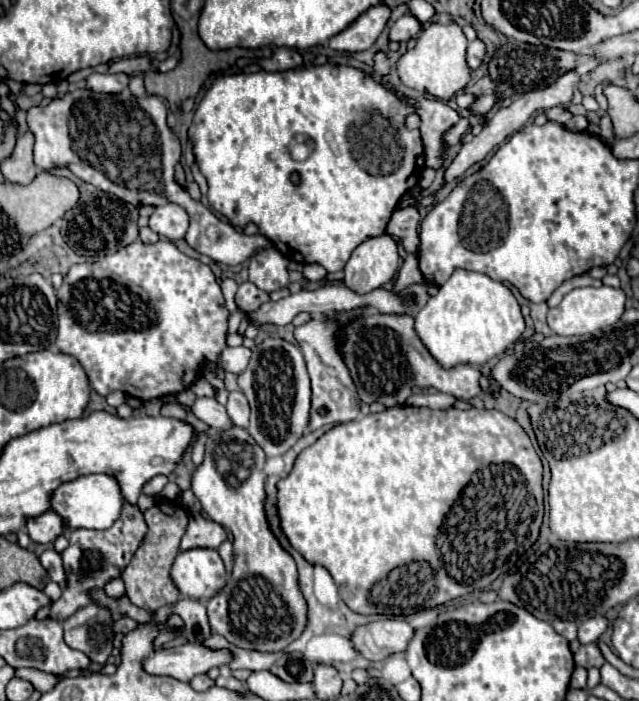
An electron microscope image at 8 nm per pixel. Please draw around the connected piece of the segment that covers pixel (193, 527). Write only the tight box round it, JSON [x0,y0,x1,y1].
[180,513,226,551]

